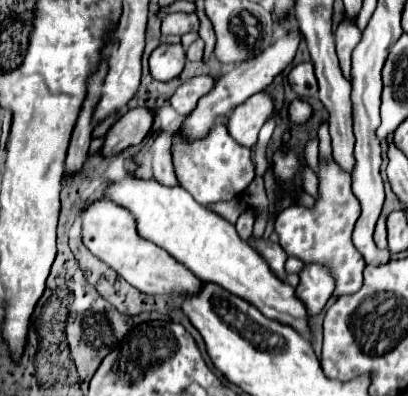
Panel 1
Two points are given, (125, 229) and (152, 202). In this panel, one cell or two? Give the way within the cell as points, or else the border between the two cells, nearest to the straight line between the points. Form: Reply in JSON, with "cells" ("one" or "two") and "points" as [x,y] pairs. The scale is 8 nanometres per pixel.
{"cells":"two","points":[[113,203],[130,211],[137,226],[137,233],[143,239],[148,239],[162,249]]}

